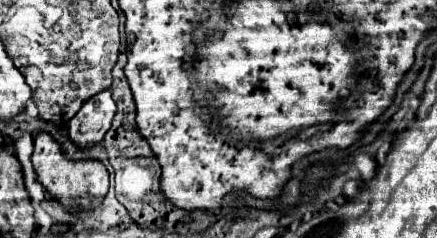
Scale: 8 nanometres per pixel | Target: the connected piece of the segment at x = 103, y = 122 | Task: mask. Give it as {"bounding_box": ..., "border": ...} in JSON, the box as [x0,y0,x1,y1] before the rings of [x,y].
{"bounding_box":[67,90,115,146],"border":[[[101,90],[99,94],[89,98],[89,102],[85,102],[81,110],[69,120],[67,124],[69,138],[79,146],[101,142],[111,126],[113,116],[115,116],[115,102],[111,90]]]}

